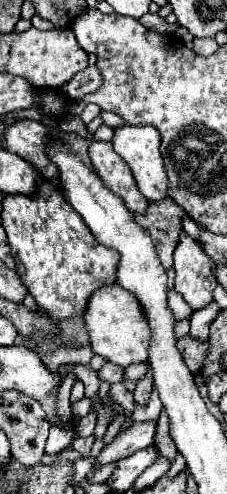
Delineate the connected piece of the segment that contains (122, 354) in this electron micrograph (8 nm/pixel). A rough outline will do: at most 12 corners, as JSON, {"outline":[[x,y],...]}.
{"outline":[[118,284],[88,298],[94,354],[126,368],[148,360],[148,322]]}

